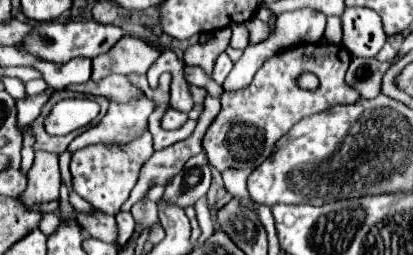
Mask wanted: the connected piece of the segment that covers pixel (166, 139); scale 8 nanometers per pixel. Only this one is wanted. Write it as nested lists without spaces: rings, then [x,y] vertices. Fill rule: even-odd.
[[[188,118],[186,124],[180,126],[178,130],[164,130],[160,127],[156,127],[152,130],[154,149],[156,151],[162,150],[172,144],[180,142],[180,140],[184,140],[186,136],[190,136],[190,134],[194,132],[194,128],[196,128],[196,122],[190,120],[190,118]]]

